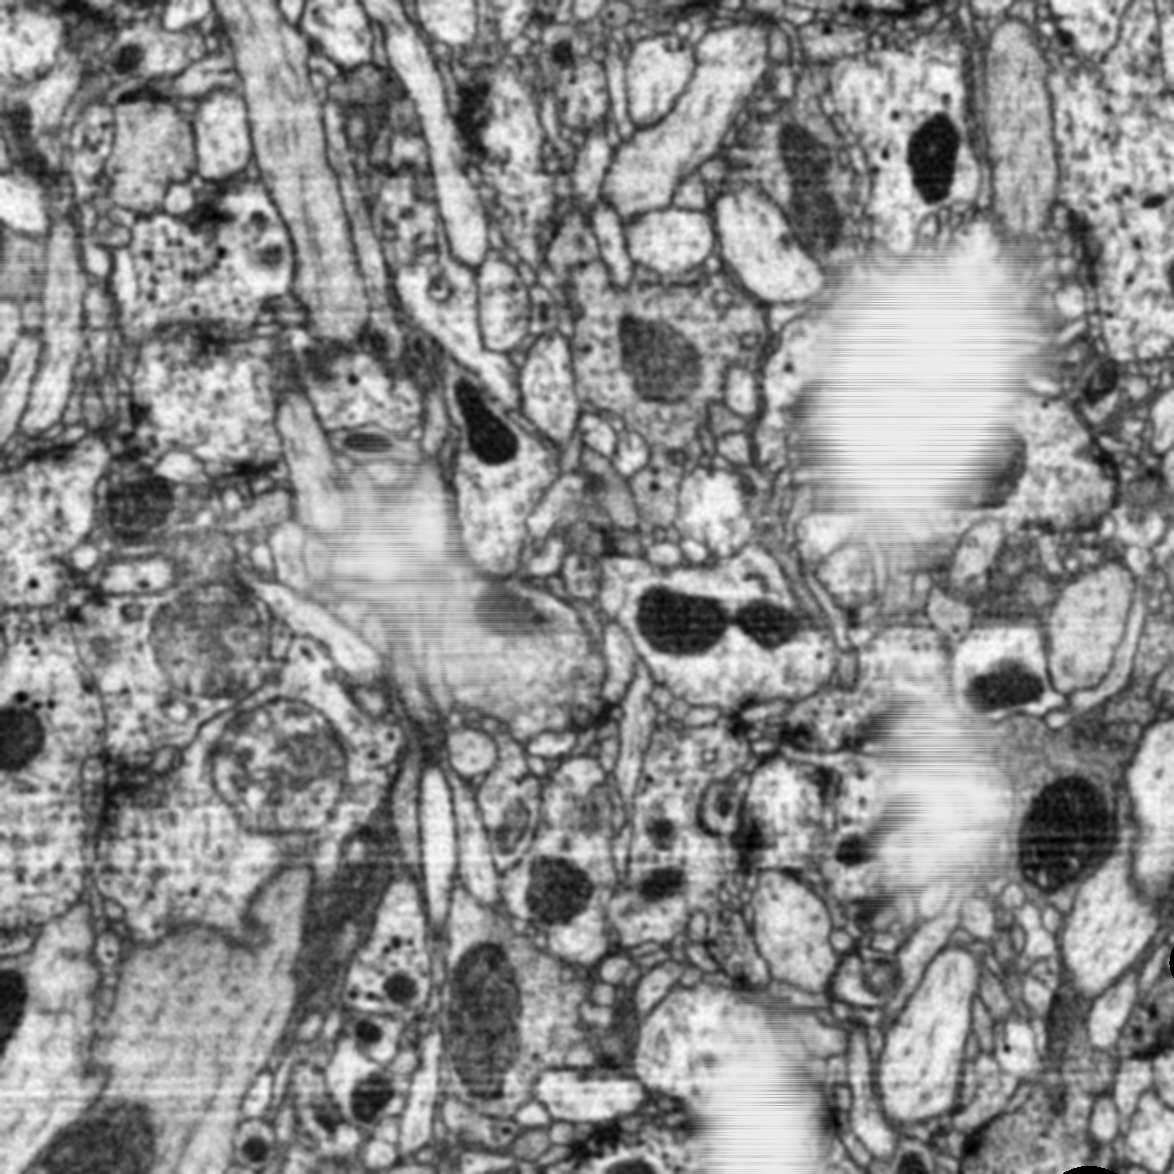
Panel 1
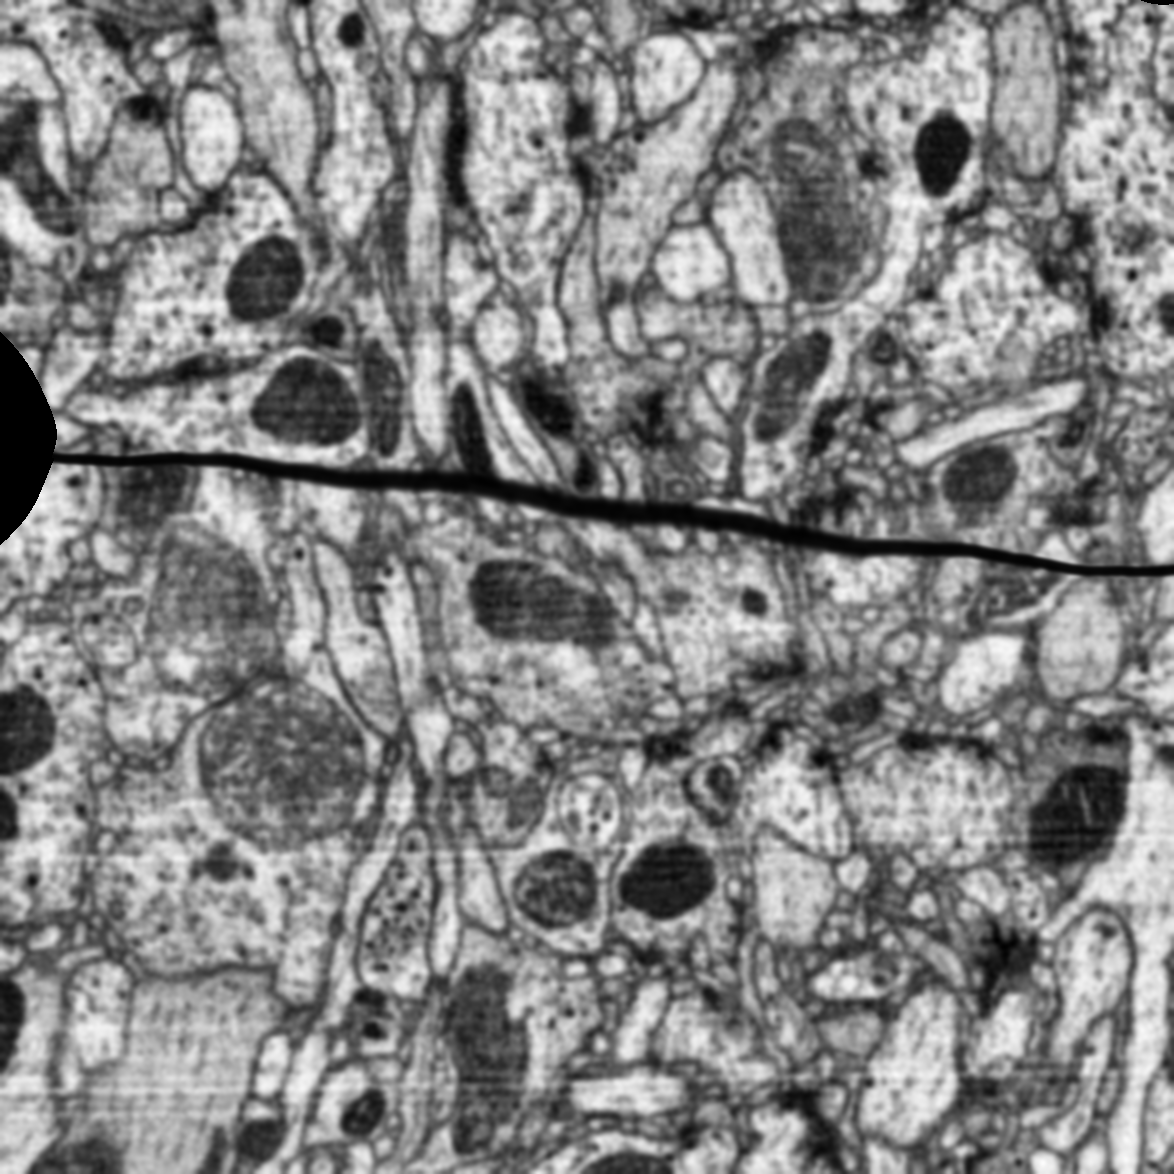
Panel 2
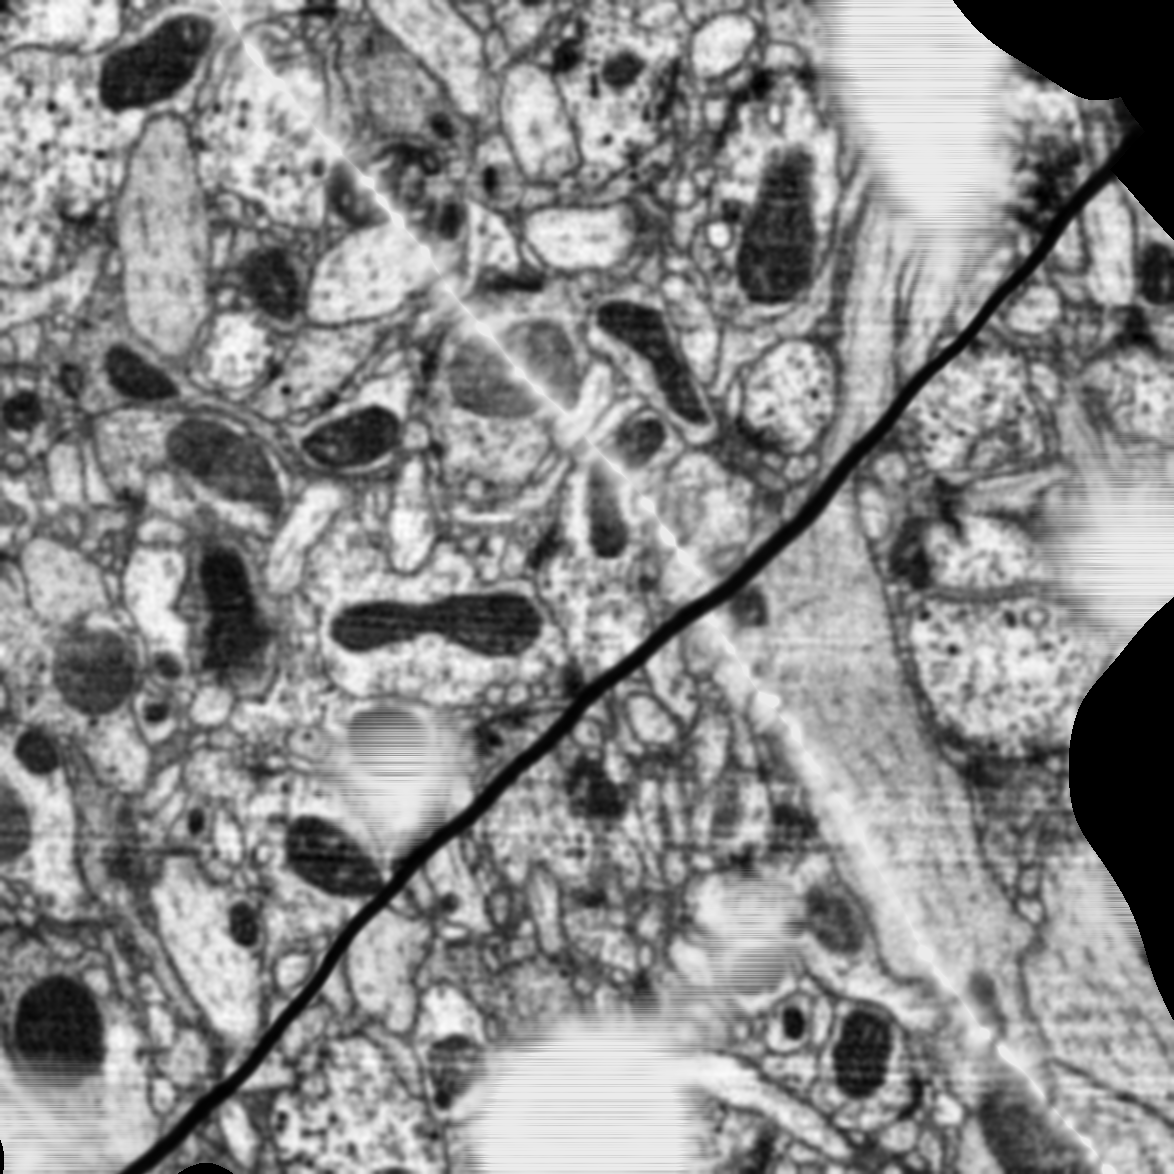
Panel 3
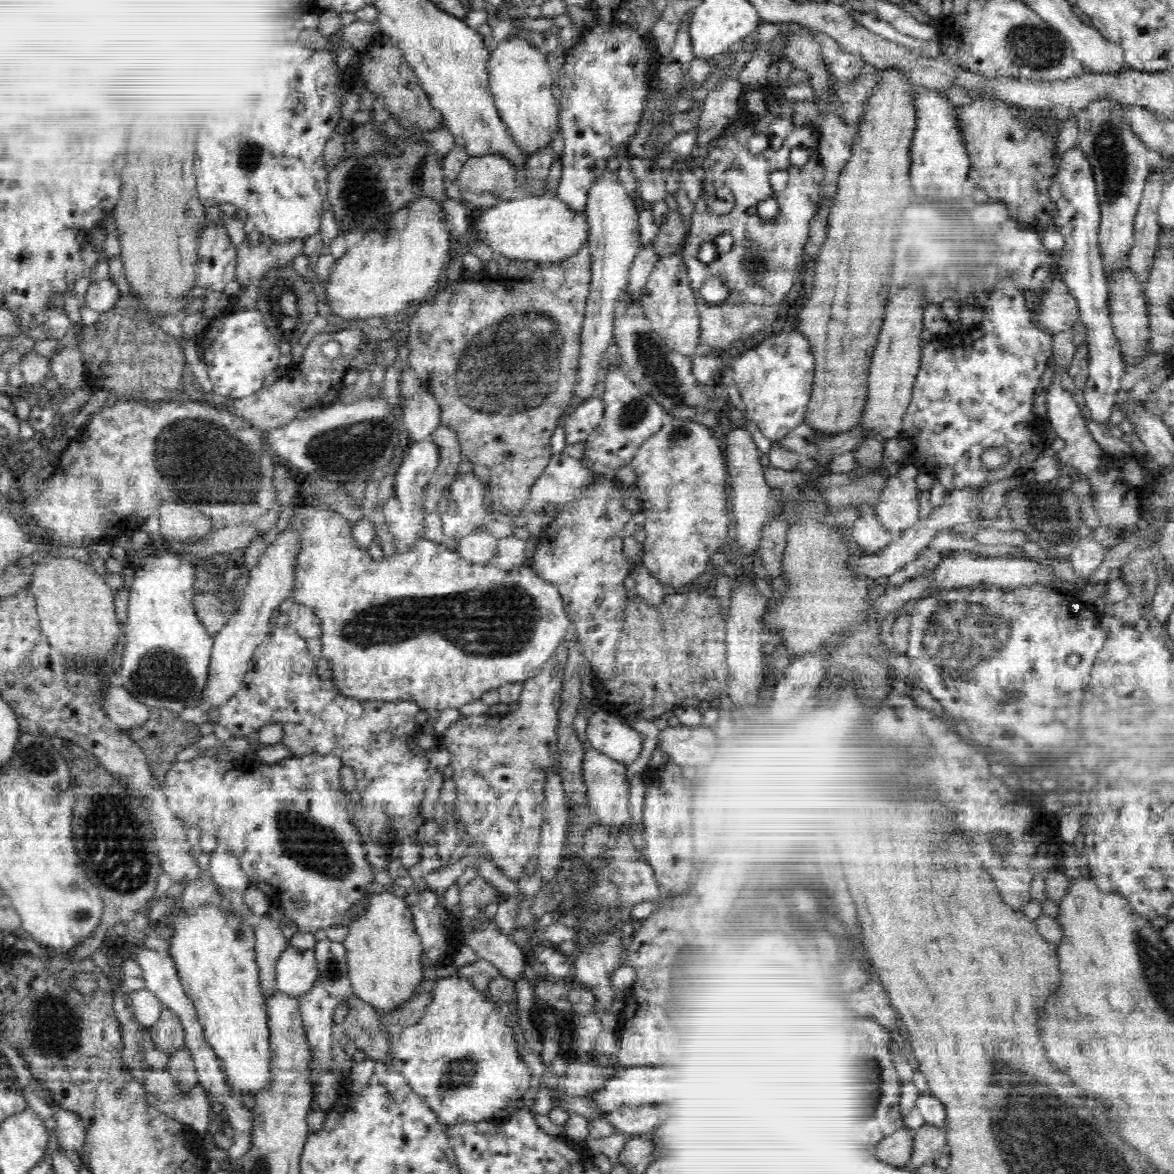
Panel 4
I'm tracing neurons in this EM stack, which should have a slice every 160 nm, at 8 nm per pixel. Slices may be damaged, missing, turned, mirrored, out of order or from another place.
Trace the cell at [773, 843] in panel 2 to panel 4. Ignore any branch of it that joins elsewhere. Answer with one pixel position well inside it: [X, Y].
[383, 953]

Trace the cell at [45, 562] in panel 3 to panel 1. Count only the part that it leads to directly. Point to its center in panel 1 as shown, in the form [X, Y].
[1083, 628]

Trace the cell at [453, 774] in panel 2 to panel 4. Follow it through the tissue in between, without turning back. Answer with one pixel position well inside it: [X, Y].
[692, 746]

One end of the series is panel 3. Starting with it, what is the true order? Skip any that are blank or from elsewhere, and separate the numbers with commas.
3, 4, 1, 2

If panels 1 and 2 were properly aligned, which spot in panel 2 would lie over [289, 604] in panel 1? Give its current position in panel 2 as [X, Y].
[290, 590]

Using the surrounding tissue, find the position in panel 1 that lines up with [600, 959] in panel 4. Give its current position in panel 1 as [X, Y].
[573, 959]

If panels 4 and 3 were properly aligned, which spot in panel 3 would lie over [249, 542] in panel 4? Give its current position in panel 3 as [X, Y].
[249, 541]

